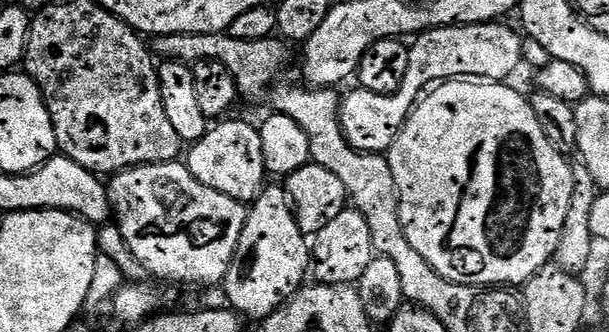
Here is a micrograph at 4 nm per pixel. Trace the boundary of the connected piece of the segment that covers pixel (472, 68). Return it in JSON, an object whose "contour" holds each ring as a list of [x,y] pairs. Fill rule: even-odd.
{"contour":[[[504,22],[458,24],[455,28],[432,28],[415,37],[408,49],[410,66],[406,66],[406,78],[402,78],[402,86],[398,86],[398,90],[394,90],[389,96],[383,96],[357,87],[356,92],[341,99],[340,124],[344,128],[344,137],[353,150],[387,153],[394,138],[398,138],[406,118],[420,103],[422,93],[429,86],[461,78],[475,78],[480,82],[507,81],[507,76],[516,67],[521,67],[524,46],[521,33],[516,33],[506,25]]]}

